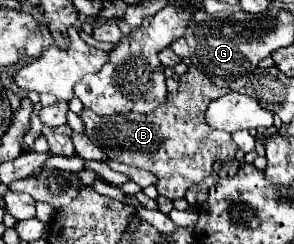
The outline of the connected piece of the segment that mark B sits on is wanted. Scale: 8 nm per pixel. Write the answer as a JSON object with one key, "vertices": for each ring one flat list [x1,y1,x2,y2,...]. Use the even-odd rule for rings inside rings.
{"vertices":[[189,65,187,73,179,75,179,89,167,95,167,101,149,115,125,113,99,117,93,111,83,109,81,119,85,123,85,133,93,143,97,143,113,161,135,165,137,169,151,171,157,181,159,195,171,201,185,197,185,191,203,181,213,173,215,161,233,161,237,145,229,133,211,129,205,121,205,109,213,99,231,93,231,89,217,87,209,81,195,65]]}

